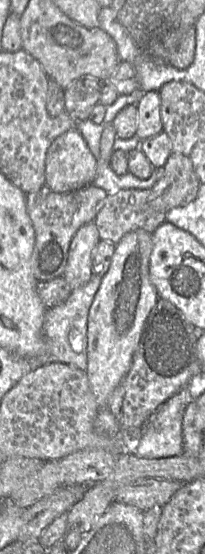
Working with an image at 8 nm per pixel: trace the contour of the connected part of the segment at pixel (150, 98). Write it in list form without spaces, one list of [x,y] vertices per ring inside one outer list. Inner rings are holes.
[[[157,91],[141,94],[136,107],[138,110],[136,137],[138,139],[145,140],[163,131],[160,97]]]

